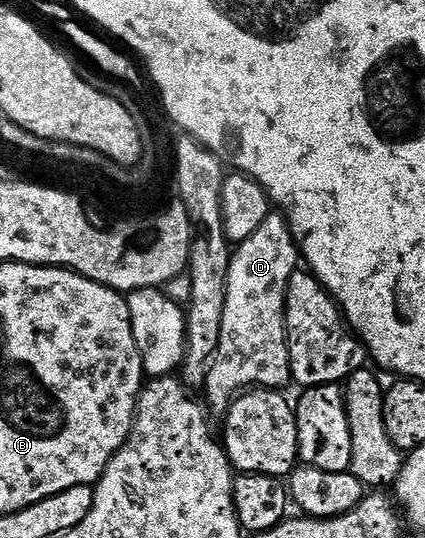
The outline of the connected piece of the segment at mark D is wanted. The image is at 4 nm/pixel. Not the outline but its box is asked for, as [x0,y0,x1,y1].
[202,213,301,413]

